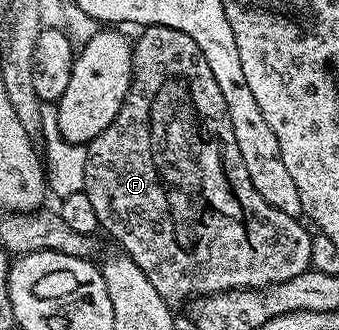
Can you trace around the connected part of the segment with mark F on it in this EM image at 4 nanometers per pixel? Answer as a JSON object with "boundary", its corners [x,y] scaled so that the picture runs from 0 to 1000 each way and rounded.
{"boundary":[[[434,73],[410,97],[419,100],[410,103],[407,121],[401,109],[392,124],[395,173],[383,270],[354,321],[354,345],[342,345],[330,382],[319,382],[307,406],[295,406],[254,439],[242,579],[254,582],[271,609],[292,694],[304,706],[313,700],[360,748],[351,755],[413,806],[413,818],[434,833],[437,852],[448,855],[472,900],[504,927],[537,918],[546,924],[581,900],[622,897],[631,885],[670,885],[687,873],[788,873],[794,861],[850,855],[855,842],[873,842],[873,830],[917,821],[914,785],[926,730],[917,694],[879,655],[855,655],[838,636],[788,612],[767,588],[767,576],[743,564],[732,503],[720,503],[720,467],[708,467],[708,430],[696,430],[673,309],[661,309],[661,285],[649,273],[649,258],[637,252],[637,224],[625,224],[614,188],[602,188],[590,139],[578,139],[578,127],[566,127],[566,115],[543,103],[543,91],[519,91],[507,79]]]}

